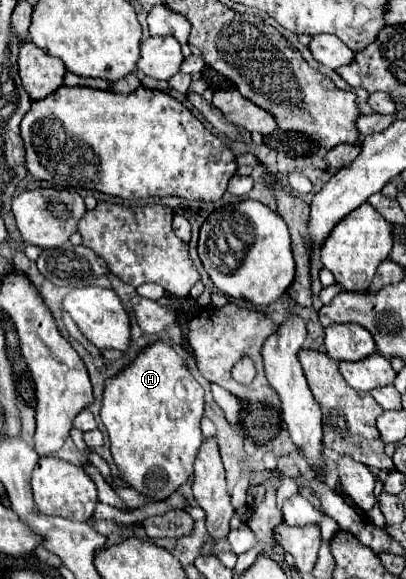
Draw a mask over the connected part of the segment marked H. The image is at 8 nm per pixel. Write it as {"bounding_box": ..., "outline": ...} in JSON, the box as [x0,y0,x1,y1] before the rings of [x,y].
{"bounding_box":[101,342,203,500],"outline":[[[155,342],[145,348],[135,362],[131,362],[117,378],[111,378],[105,384],[101,420],[109,432],[111,440],[111,456],[117,464],[121,480],[135,488],[137,492],[145,492],[149,498],[165,500],[173,492],[177,492],[193,474],[193,460],[201,446],[203,434],[199,428],[199,420],[203,418],[203,388],[189,374],[185,362],[169,344]]]}

